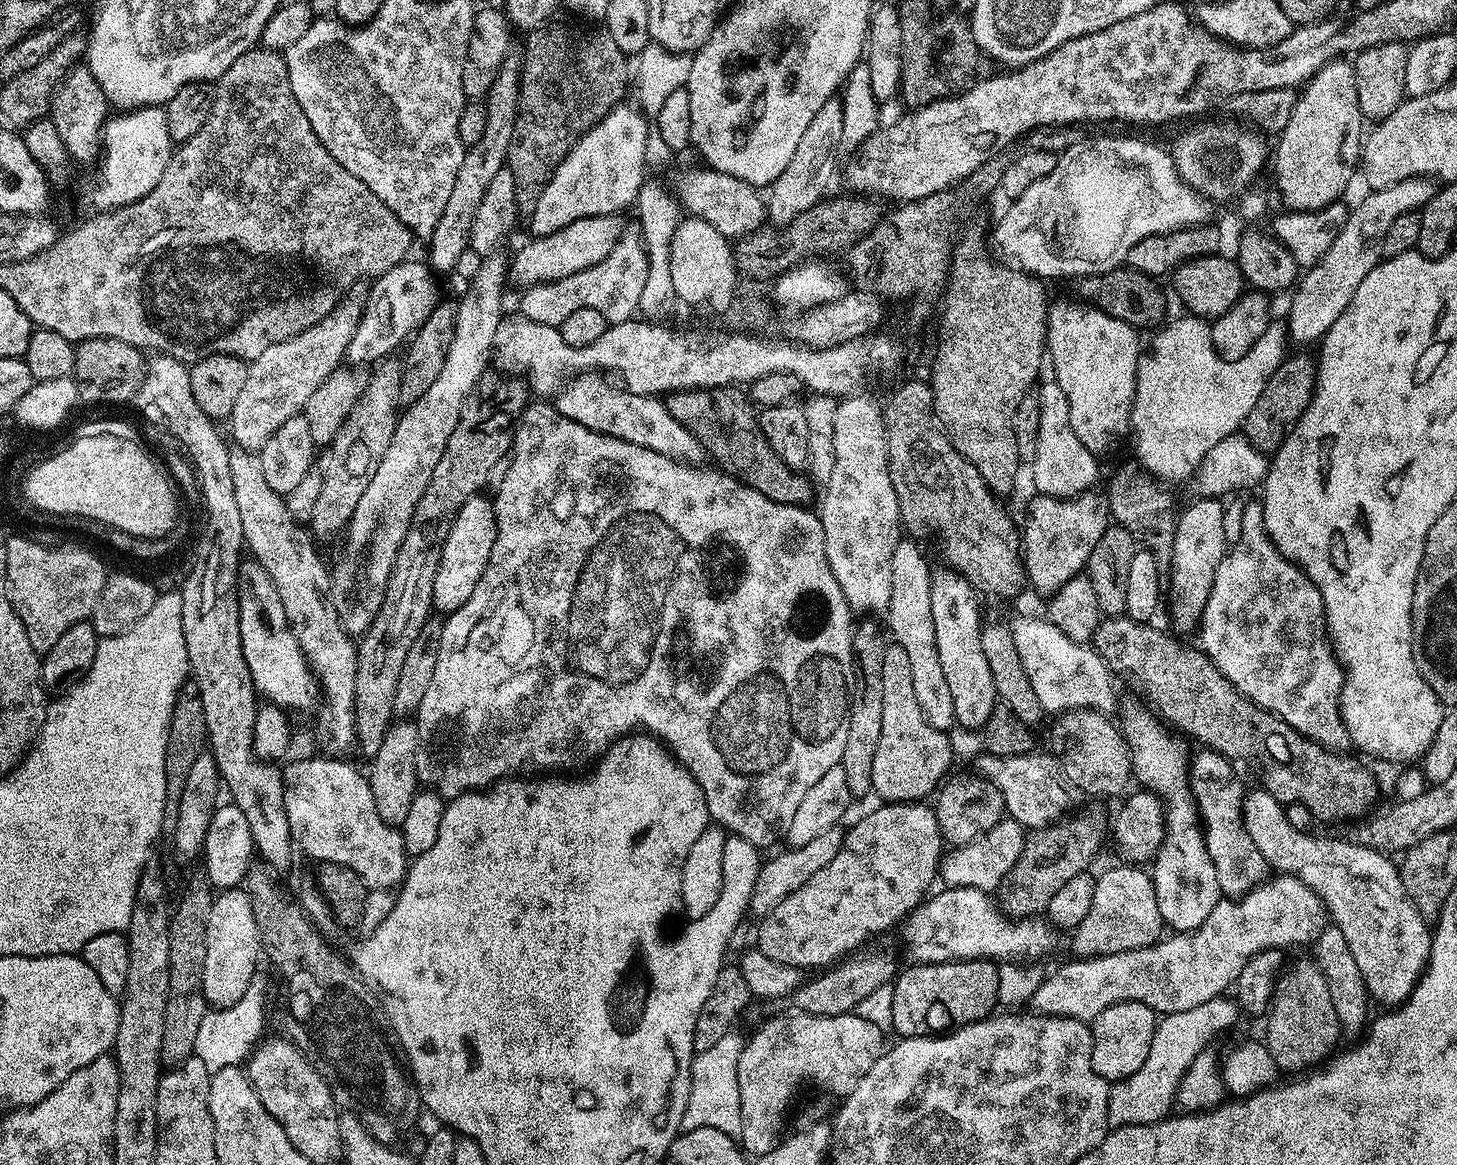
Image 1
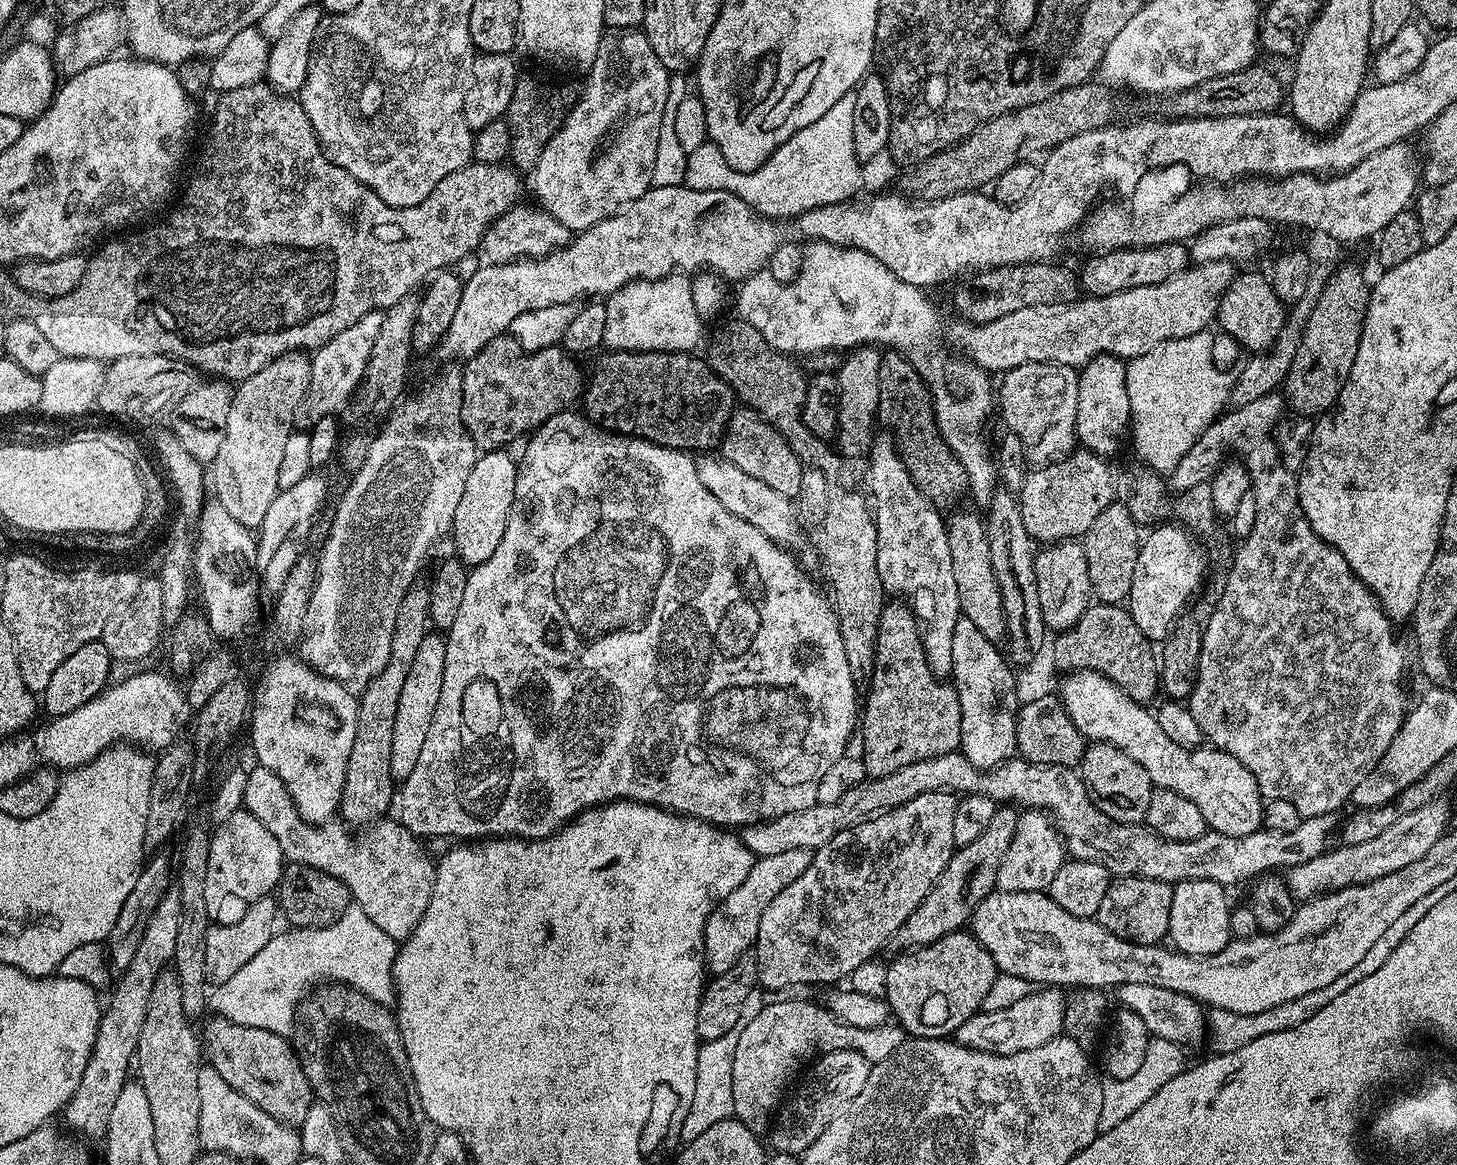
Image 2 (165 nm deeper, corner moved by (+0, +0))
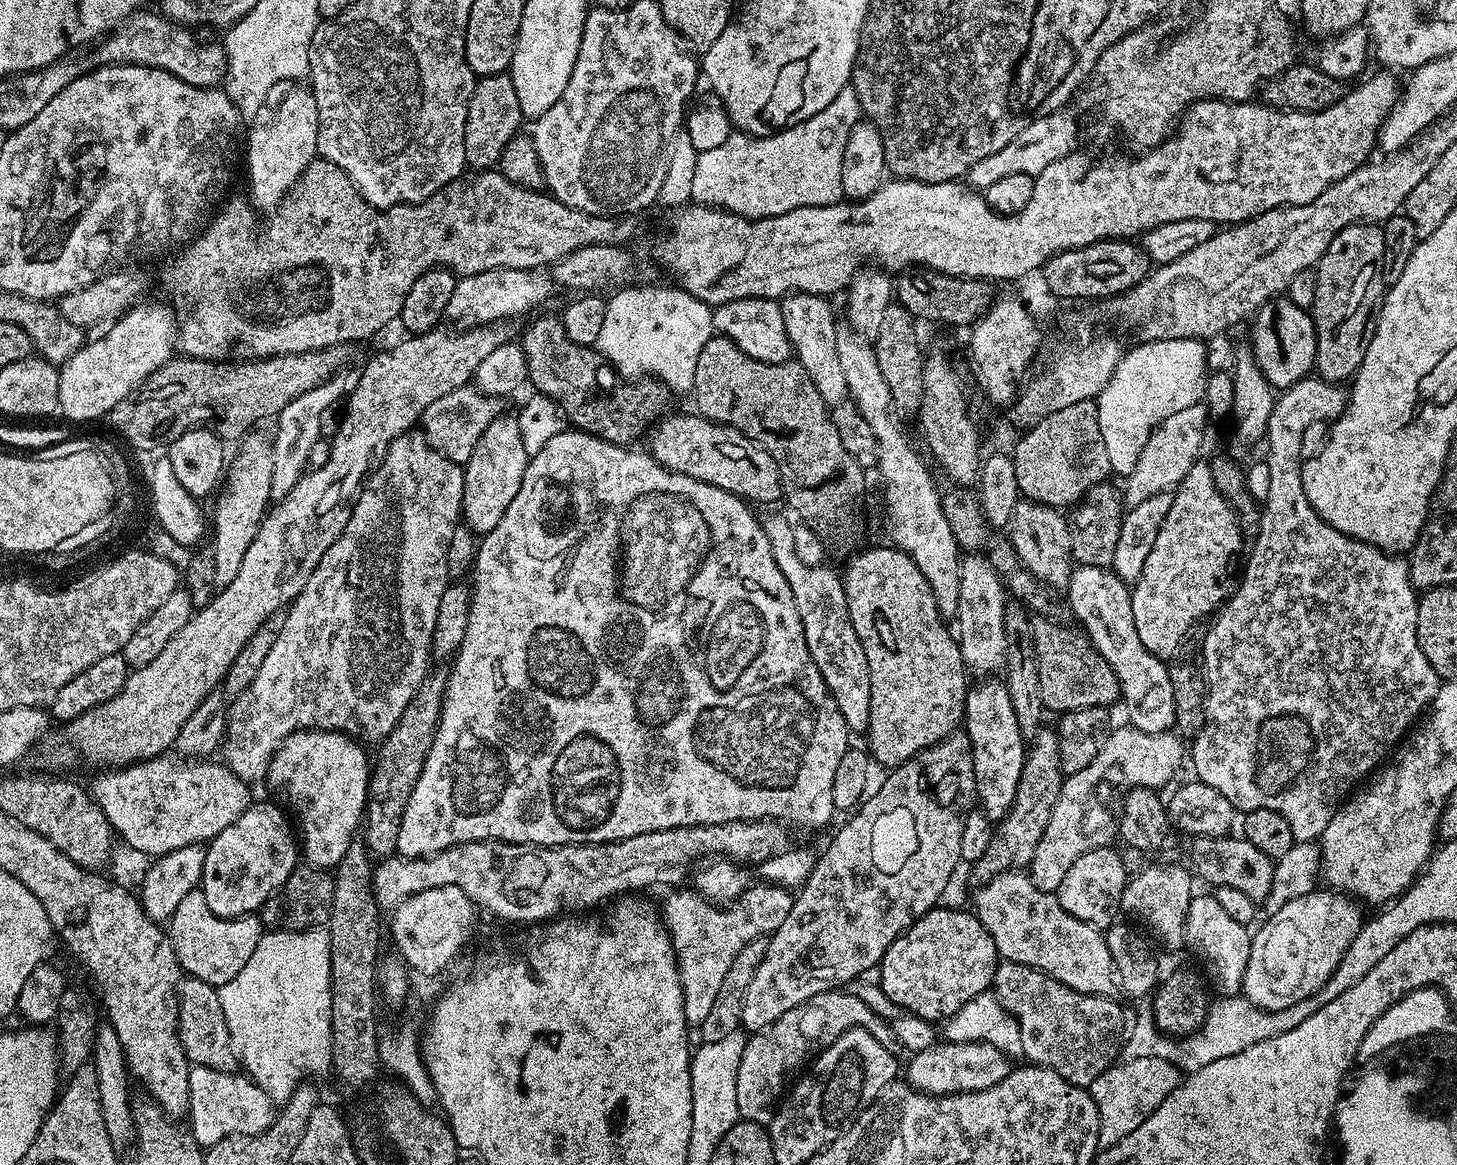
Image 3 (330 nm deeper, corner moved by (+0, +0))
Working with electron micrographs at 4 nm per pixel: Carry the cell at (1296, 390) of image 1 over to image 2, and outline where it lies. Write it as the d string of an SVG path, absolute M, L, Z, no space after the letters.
M1350 264L1346 268L1335 269L1328 283L1316 299L1316 305L1312 307L1312 313L1300 331L1298 350L1294 350L1294 358L1290 362L1290 370L1286 374L1282 385L1284 403L1289 409L1297 412L1300 418L1316 418L1329 411L1335 405L1340 388L1344 379L1348 377L1348 367L1352 364L1352 352L1350 349L1354 344L1354 337L1358 332L1358 325L1364 319L1364 307L1368 305L1368 294L1370 288L1364 285L1364 276Z

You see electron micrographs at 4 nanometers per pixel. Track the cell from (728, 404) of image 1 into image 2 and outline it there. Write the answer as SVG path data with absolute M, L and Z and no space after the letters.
M617 351L613 356L616 357L608 364L609 370L613 372L613 376L604 384L604 388L608 392L589 392L588 390L585 391L582 396L582 403L584 402L585 408L583 411L587 413L589 417L600 416L601 421L599 420L599 423L603 425L607 431L622 436L635 436L645 440L651 440L653 444L662 444L665 448L678 448L681 450L691 450L690 448L700 448L696 450L712 450L715 449L712 448L715 444L717 447L717 445L723 441L724 433L728 431L728 423L732 421L732 414L737 411L738 397L736 393L733 392L731 386L712 369L707 359L700 357L699 360L696 354L689 354L686 352L638 352L633 354L631 352Z

